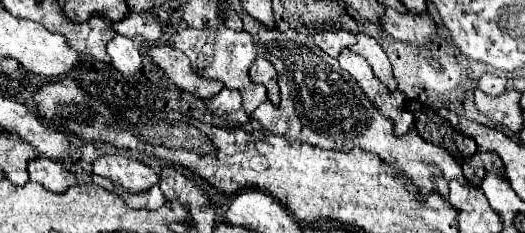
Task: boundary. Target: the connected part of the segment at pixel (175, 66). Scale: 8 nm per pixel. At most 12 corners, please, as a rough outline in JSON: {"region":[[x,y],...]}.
{"region":[[149,47],[147,55],[187,93],[211,99],[223,85],[197,75],[183,51]]}

